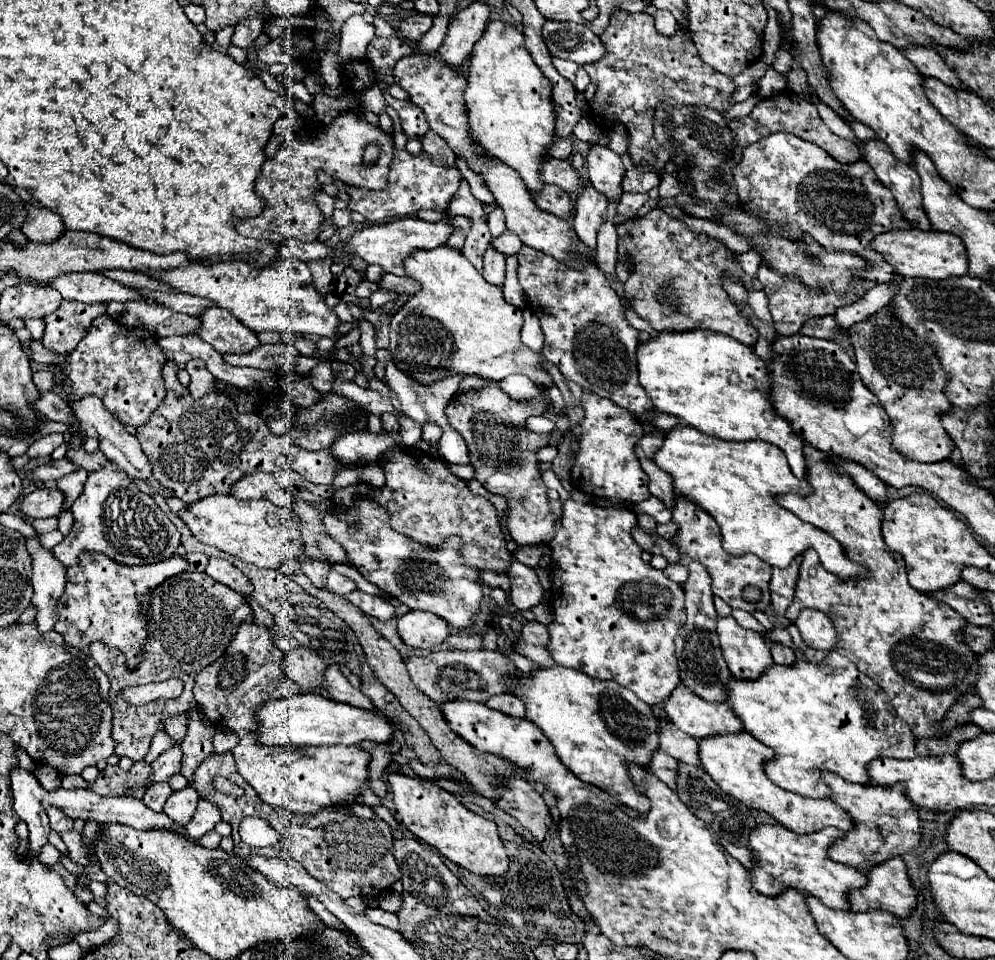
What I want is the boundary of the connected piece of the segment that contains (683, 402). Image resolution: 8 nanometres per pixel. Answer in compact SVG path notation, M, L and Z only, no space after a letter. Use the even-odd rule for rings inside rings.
M662 330L656 338L640 342L638 350L640 384L652 404L680 418L684 424L720 440L766 440L778 446L798 478L804 478L802 438L780 418L768 402L770 380L764 360L752 348L710 330Z

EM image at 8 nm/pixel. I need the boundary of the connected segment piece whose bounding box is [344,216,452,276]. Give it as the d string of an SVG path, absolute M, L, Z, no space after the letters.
M408 216L408 218L400 218L386 224L370 224L358 230L356 234L352 234L350 242L344 248L350 256L360 256L368 264L378 264L384 272L402 276L404 274L402 260L404 256L408 256L408 252L412 252L412 248L436 248L436 244L446 244L450 234L452 234L452 224L448 220L424 222L416 216Z

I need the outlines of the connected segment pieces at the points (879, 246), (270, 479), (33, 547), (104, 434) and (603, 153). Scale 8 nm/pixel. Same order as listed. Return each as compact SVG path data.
M892 230L876 236L870 242L872 250L884 256L888 264L896 268L902 276L920 276L920 278L950 278L950 276L964 276L968 272L968 256L962 240L954 234L940 234L936 230Z
M252 472L234 482L232 492L238 500L268 500L276 506L292 506L294 498L282 488L278 478L270 472Z
M40 536L26 538L26 550L32 558L32 586L34 598L32 604L38 608L36 624L42 632L52 630L56 622L56 600L64 592L66 584L66 566L58 562L50 548L40 544Z
M84 396L84 398L80 398L80 400L72 400L72 402L68 402L68 406L72 408L74 420L78 420L80 428L82 428L88 436L98 438L98 440L100 440L100 450L102 450L112 462L116 462L130 478L148 480L148 478L152 476L150 464L148 464L148 460L146 460L146 456L144 456L144 452L142 452L142 448L140 448L136 436L124 432L122 424L118 424L118 420L110 416L110 412L104 408L104 404L102 404L102 400L100 400L98 396Z
M592 144L586 156L588 178L592 186L602 192L608 200L618 200L622 196L622 178L624 178L624 164L616 152L606 146Z

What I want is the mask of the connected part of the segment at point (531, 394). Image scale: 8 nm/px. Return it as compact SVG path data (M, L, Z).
M512 374L512 376L504 378L504 380L500 380L498 386L500 386L500 390L502 390L504 394L508 394L512 400L518 400L518 402L530 402L530 400L534 400L534 398L544 396L542 390L540 390L540 386L536 386L536 384L534 384L528 376L524 376L524 374Z

